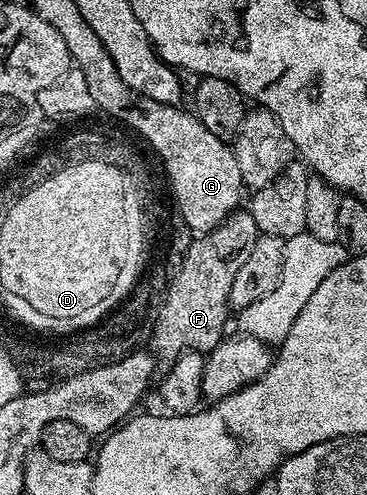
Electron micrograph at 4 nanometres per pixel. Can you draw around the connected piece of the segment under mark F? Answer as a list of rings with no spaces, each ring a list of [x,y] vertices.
[[[238,209],[232,211],[214,231],[207,231],[203,237],[195,240],[196,247],[187,249],[189,259],[184,259],[185,270],[178,275],[177,282],[168,280],[163,298],[155,311],[155,322],[151,327],[151,343],[153,339],[151,351],[160,362],[162,359],[165,365],[173,364],[185,351],[202,353],[214,351],[222,339],[226,338],[225,322],[228,321],[229,314],[231,314],[229,305],[231,281],[235,281],[235,273],[239,273],[239,268],[247,262],[247,257],[255,245],[258,234],[255,217],[251,217],[248,209]]]

